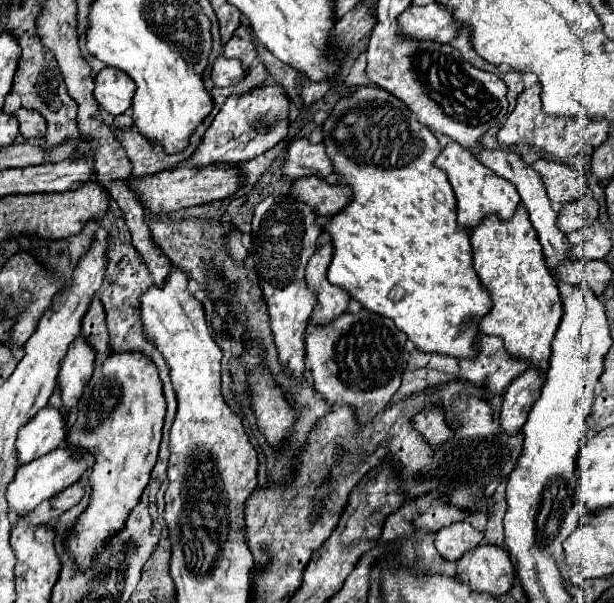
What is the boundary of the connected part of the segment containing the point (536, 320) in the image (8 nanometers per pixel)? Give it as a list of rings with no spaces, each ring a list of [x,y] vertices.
[[[519,204],[517,214],[503,222],[495,216],[485,218],[471,230],[471,254],[473,268],[481,286],[489,292],[493,302],[491,310],[479,320],[479,332],[487,336],[499,336],[511,358],[529,362],[541,374],[549,368],[551,340],[559,330],[563,304],[559,298],[557,280],[551,276],[535,228],[529,222],[527,210]]]

